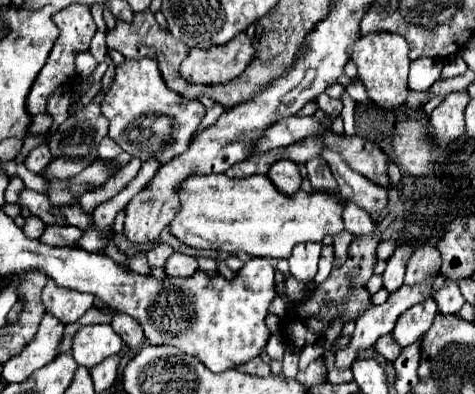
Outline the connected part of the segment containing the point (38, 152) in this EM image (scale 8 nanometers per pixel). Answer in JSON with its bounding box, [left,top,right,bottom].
[24,145,50,173]

